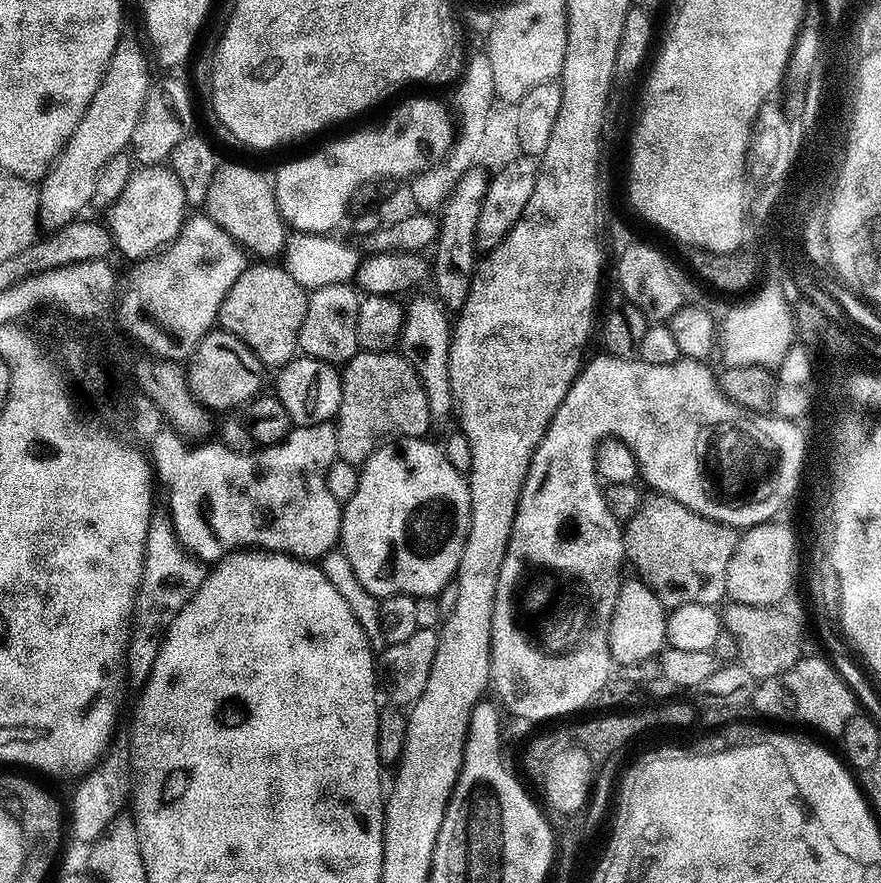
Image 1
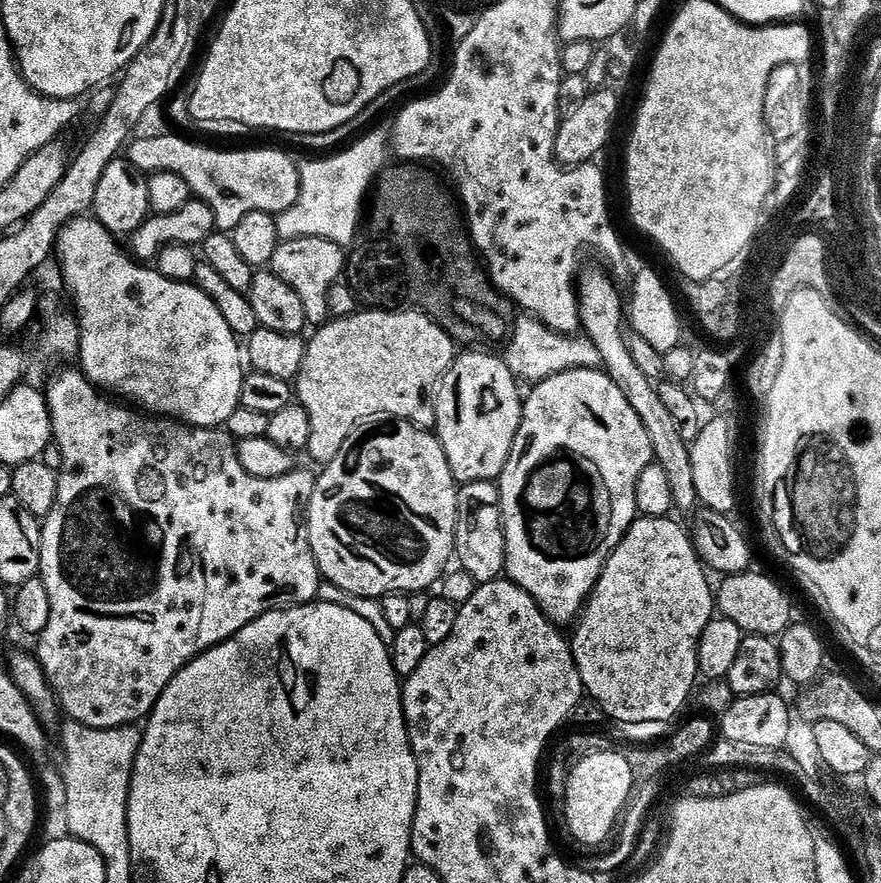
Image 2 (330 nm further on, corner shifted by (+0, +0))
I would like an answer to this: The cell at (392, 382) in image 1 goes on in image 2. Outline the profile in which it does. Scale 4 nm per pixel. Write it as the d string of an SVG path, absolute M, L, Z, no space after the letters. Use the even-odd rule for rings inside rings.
M357 310L353 316L332 318L327 322L329 324L322 325L321 328L313 334L312 340L310 336L310 339L307 341L308 349L302 358L300 372L295 378L295 383L298 387L294 392L295 399L304 407L306 414L310 414L310 442L308 443L306 452L307 455L310 454L317 460L317 465L323 466L329 464L334 458L338 458L338 450L342 450L342 446L353 439L358 426L371 421L373 418L384 418L380 416L388 415L392 416L391 418L407 420L408 423L414 424L418 428L423 428L425 430L435 429L436 406L430 397L437 391L440 381L444 379L444 375L448 372L448 367L450 367L453 360L455 360L458 355L458 345L456 341L449 336L447 330L445 330L439 322L433 320L432 317L419 310L380 310L377 312L372 310Z

